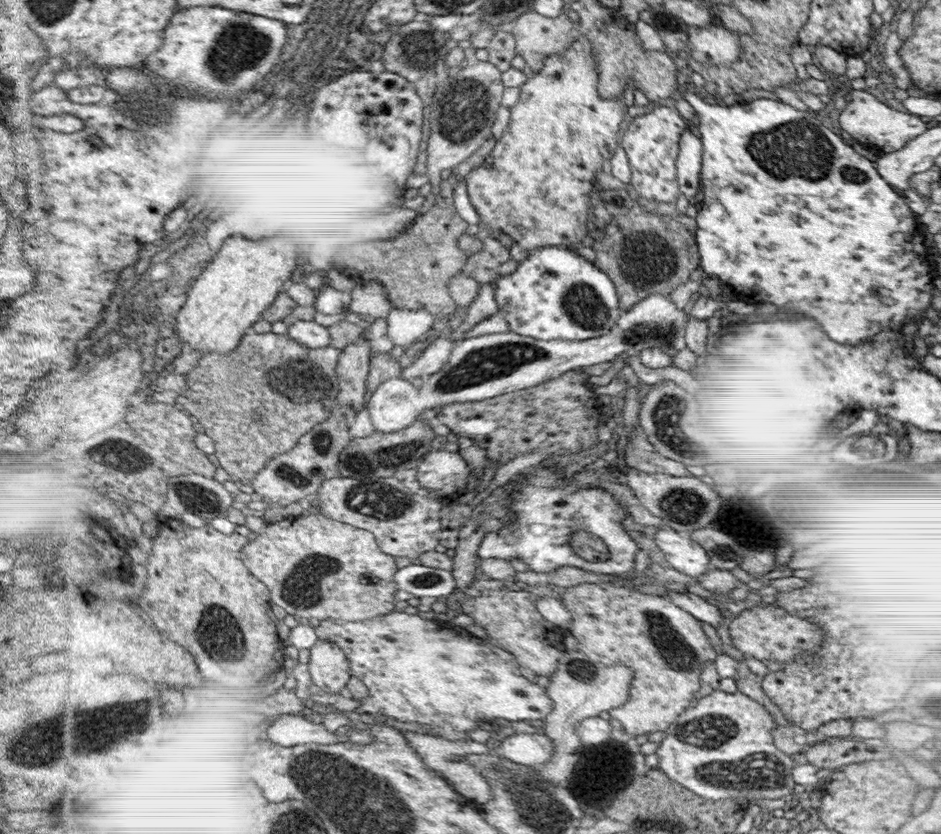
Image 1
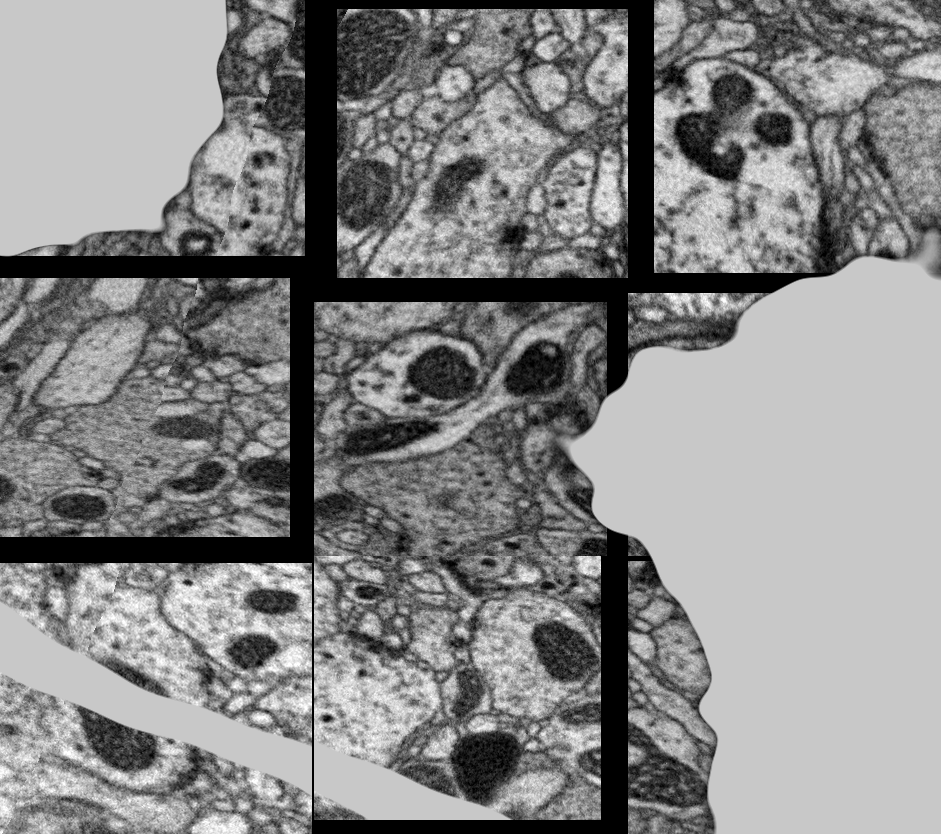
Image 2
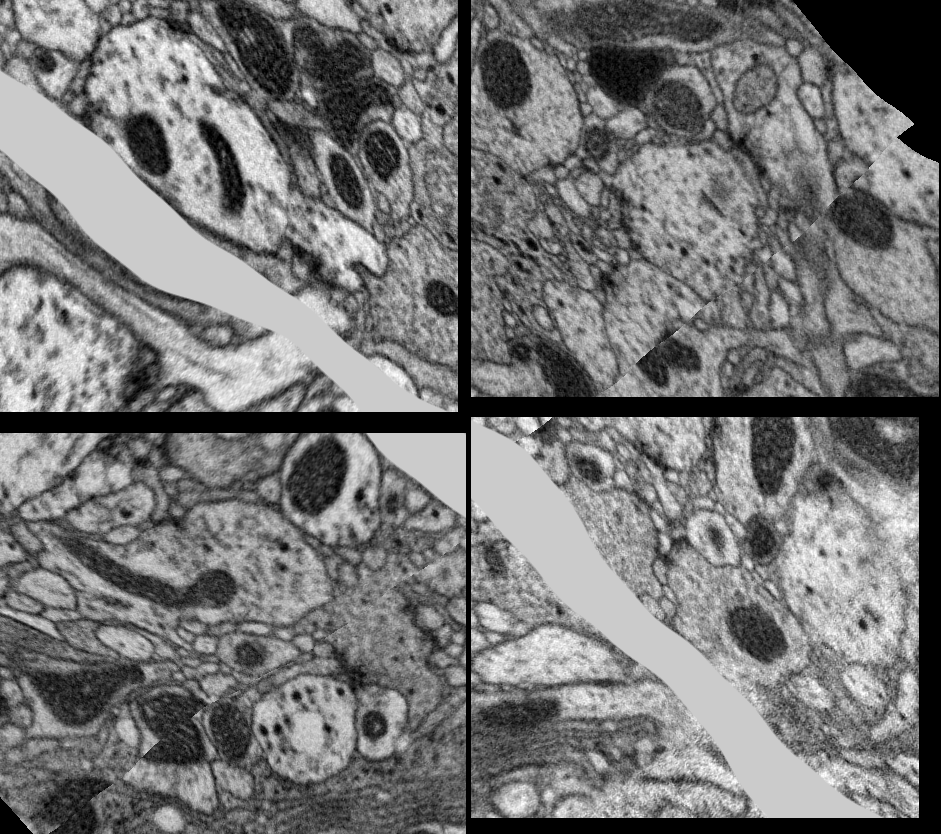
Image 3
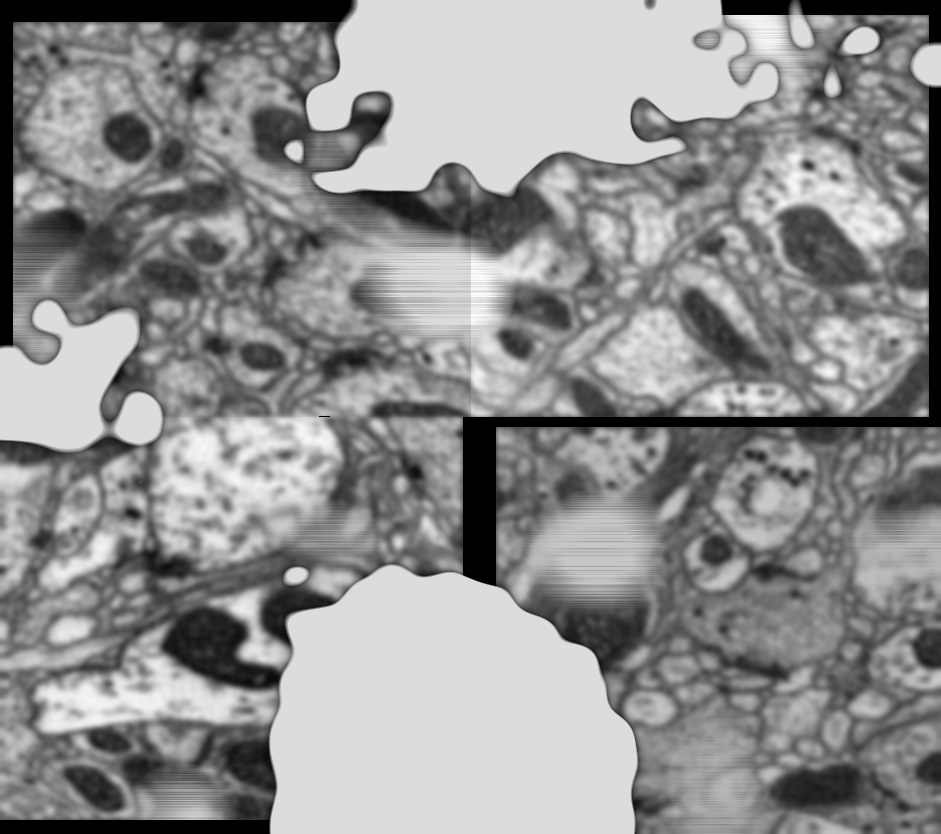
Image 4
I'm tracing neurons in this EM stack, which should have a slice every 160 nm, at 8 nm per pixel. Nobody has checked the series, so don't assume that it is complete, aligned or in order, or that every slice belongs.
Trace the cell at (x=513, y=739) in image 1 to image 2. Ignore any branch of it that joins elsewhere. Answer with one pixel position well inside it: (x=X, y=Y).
(x=442, y=745)

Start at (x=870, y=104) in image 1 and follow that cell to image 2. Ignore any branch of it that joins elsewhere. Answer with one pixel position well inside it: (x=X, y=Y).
(x=827, y=83)

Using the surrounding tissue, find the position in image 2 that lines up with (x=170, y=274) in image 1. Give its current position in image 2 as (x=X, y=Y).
(x=42, y=339)

